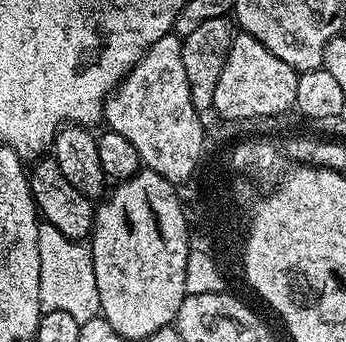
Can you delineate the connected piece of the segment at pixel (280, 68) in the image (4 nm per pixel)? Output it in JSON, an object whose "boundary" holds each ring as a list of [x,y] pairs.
{"boundary":[[[239,31],[232,42],[232,50],[228,50],[228,62],[224,62],[220,83],[216,85],[213,111],[219,112],[221,119],[232,121],[278,115],[294,108],[297,81],[298,73],[288,62],[280,62],[268,46],[260,46],[256,38]]]}

